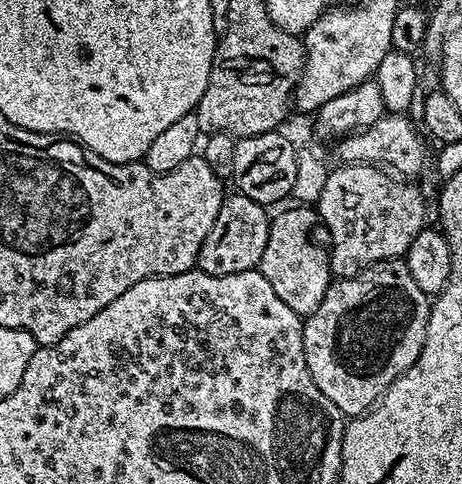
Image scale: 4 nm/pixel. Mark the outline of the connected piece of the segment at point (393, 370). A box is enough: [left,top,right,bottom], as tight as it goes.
[303,259,432,418]

